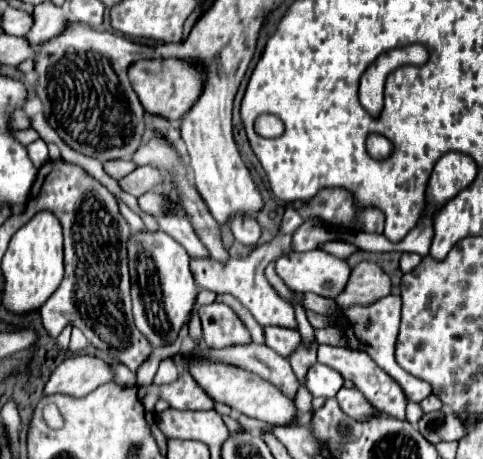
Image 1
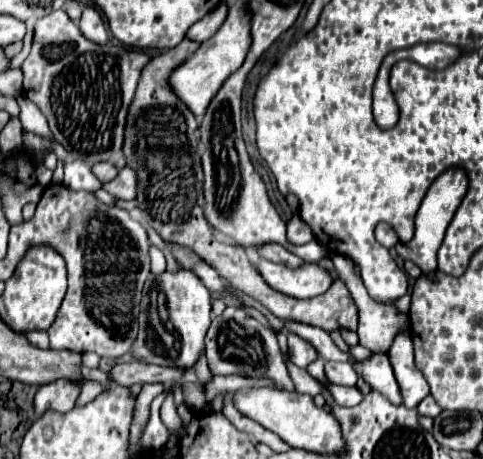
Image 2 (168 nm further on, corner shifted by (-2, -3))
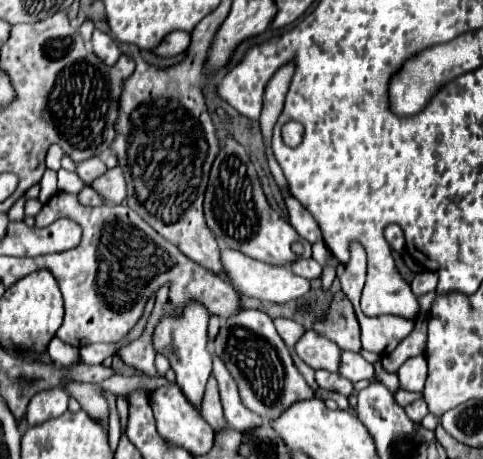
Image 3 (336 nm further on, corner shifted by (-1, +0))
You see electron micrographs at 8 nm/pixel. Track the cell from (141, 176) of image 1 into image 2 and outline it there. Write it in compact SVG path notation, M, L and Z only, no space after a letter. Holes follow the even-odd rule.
M130 167L120 169L120 173L102 185L104 191L108 191L110 195L114 195L116 199L134 199L136 195L136 171L132 171Z

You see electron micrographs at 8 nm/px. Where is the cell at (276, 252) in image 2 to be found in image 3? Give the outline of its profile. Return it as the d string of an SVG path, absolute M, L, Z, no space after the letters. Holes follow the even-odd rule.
M313 258L309 260L297 260L289 266L297 276L303 276L307 280L313 280L313 278L319 278L321 276L321 264L317 264Z

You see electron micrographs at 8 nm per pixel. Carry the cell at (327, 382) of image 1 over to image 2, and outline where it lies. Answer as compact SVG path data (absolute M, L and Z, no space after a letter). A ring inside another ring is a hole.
M336 361L326 363L326 377L332 383L350 385L350 387L354 387L358 381L358 373L354 371L354 367L350 363L336 363Z

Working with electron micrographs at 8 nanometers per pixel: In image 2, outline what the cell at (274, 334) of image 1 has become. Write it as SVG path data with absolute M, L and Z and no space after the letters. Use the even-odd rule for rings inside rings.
M288 335L288 347L290 347L290 359L298 367L308 367L312 361L318 359L318 351L312 343L300 339L298 335Z

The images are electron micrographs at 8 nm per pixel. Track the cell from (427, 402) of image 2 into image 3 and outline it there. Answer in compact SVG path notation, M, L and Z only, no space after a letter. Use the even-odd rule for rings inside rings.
M419 398L419 400L415 400L413 404L405 406L405 412L407 412L407 416L409 416L413 422L421 422L421 420L429 414L429 408L427 408L427 404L425 404L425 398Z

